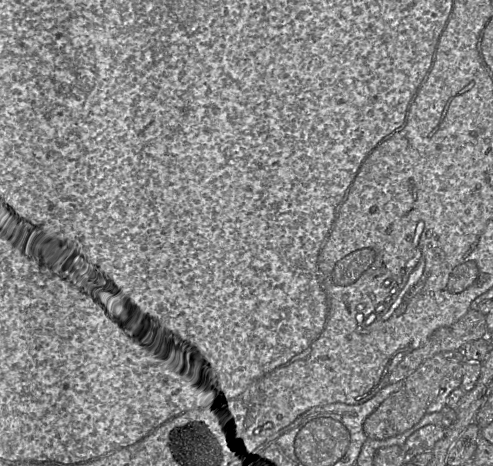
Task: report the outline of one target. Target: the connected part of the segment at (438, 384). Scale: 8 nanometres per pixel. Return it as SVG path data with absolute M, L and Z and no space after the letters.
M461 349L440 352L424 361L403 380L403 386L388 396L364 421L369 439L385 440L410 429L426 414L426 409L439 395L451 372L465 361Z

